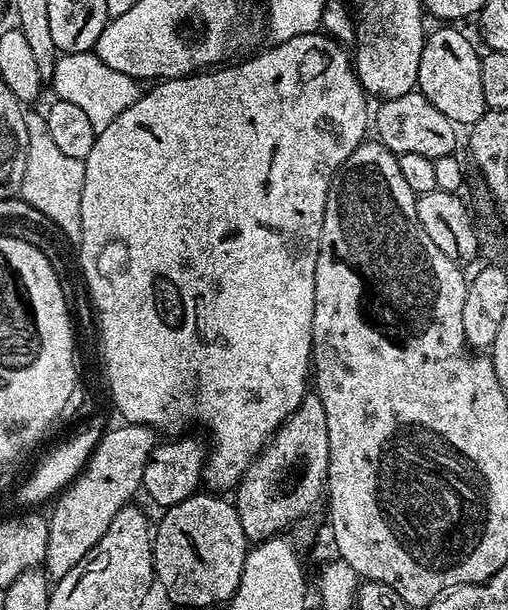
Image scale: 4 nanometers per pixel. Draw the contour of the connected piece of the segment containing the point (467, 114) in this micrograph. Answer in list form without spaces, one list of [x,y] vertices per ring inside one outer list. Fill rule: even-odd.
[[[439,25],[439,28],[436,29],[435,32],[428,34],[423,41],[423,48],[421,49],[421,65],[417,65],[417,81],[419,82],[419,86],[417,88],[418,91],[426,97],[429,101],[429,105],[433,105],[438,111],[441,113],[445,113],[445,117],[453,124],[456,125],[470,125],[475,123],[484,113],[486,113],[489,108],[487,102],[485,101],[485,92],[481,90],[481,55],[480,52],[475,52],[475,47],[470,43],[469,40],[466,39],[465,36],[462,35],[461,32],[458,31],[458,26],[455,25]]]

